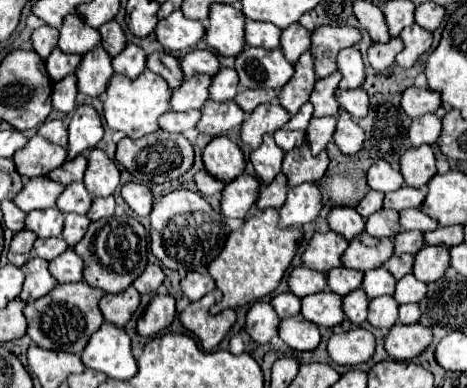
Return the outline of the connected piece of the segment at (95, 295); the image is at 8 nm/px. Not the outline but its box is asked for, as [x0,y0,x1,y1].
[24,283,104,355]

